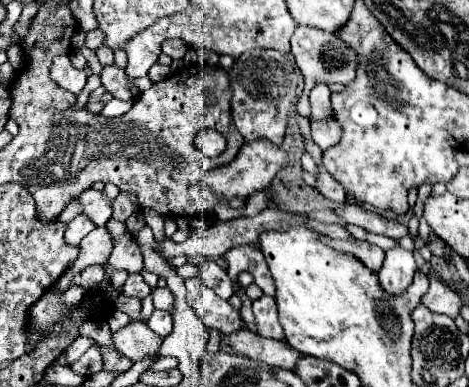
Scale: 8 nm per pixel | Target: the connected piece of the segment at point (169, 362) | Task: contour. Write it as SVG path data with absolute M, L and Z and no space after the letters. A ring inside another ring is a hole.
M161 357L161 359L157 359L151 367L149 367L149 371L165 371L165 369L175 369L179 365L179 361L175 359L175 357Z

